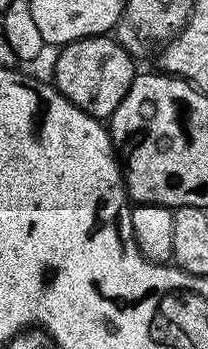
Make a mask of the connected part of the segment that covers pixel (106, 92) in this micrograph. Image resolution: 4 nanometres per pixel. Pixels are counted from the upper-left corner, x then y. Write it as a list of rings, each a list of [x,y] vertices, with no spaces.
[[[92,36],[69,42],[55,58],[53,85],[77,108],[100,120],[110,119],[111,113],[125,100],[131,81],[137,73],[136,59],[111,36]]]

